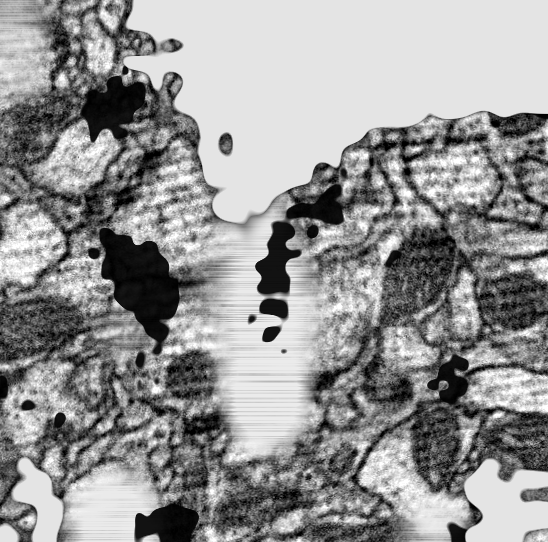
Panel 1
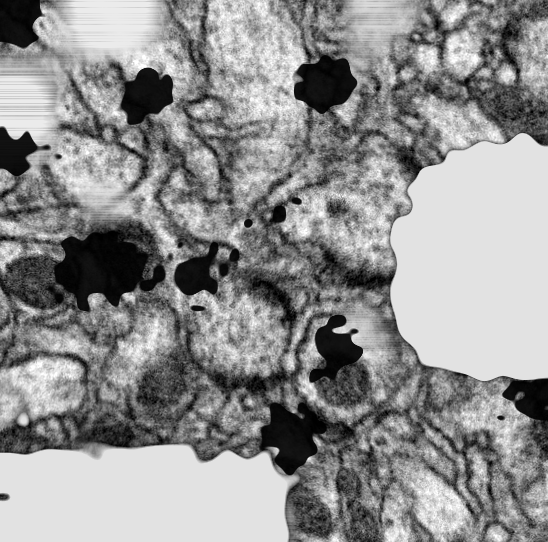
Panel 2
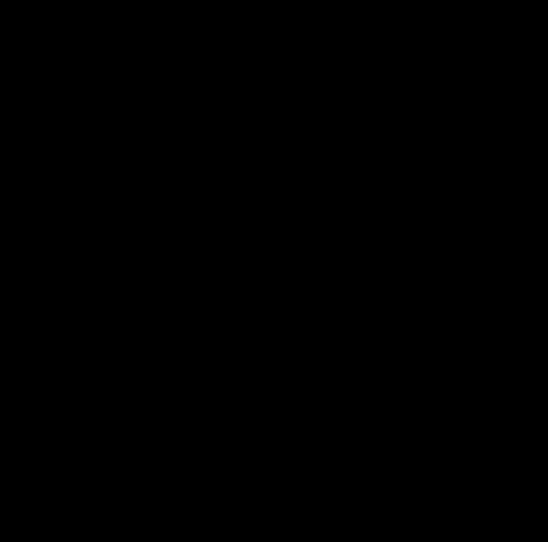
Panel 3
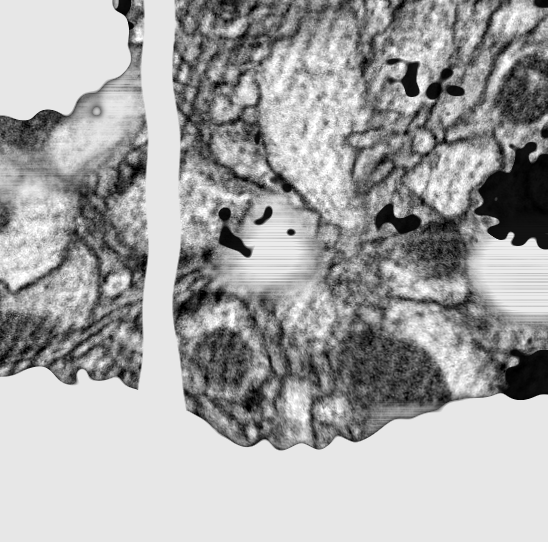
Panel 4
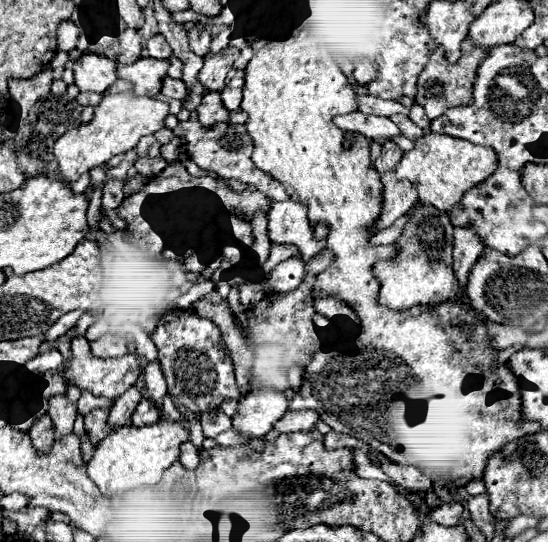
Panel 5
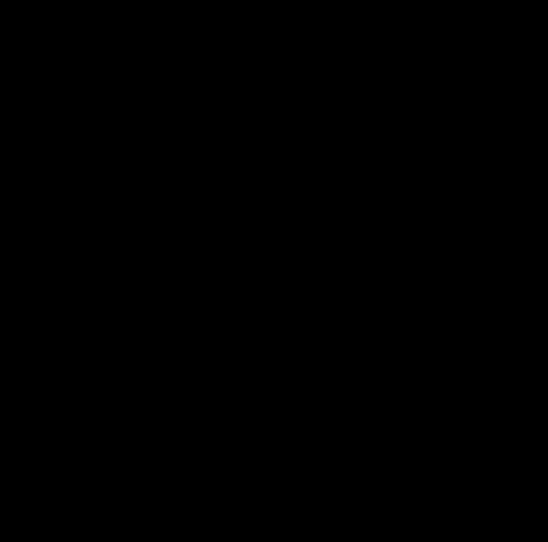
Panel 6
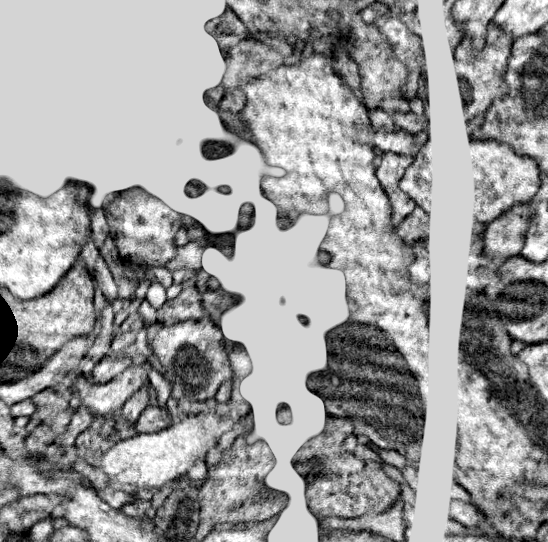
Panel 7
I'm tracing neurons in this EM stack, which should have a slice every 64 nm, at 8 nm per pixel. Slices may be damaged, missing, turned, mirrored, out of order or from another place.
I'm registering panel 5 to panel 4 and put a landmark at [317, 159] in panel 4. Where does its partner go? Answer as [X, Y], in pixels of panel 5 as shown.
[299, 146]

